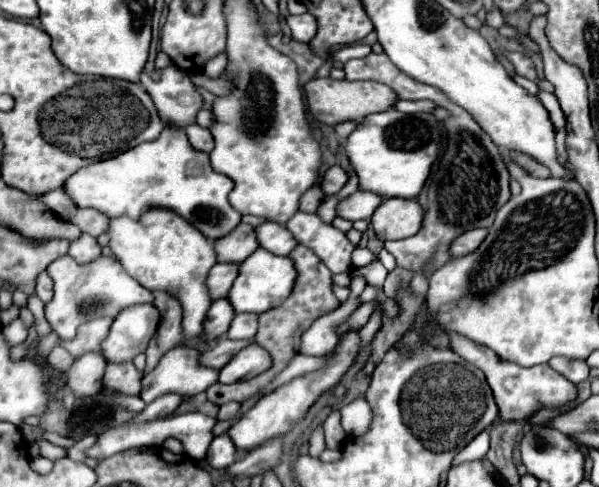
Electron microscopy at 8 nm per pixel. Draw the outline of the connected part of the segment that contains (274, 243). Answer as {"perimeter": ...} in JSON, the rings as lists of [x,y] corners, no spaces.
{"perimeter":[[[264,222],[256,226],[256,240],[262,248],[276,256],[290,254],[290,250],[298,244],[296,240],[292,240],[292,234],[286,230],[286,226],[274,222]]]}

